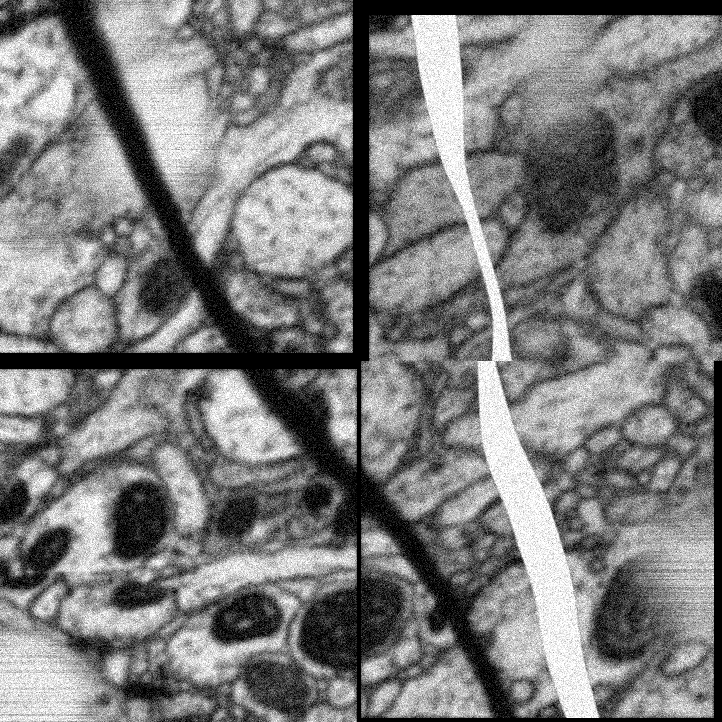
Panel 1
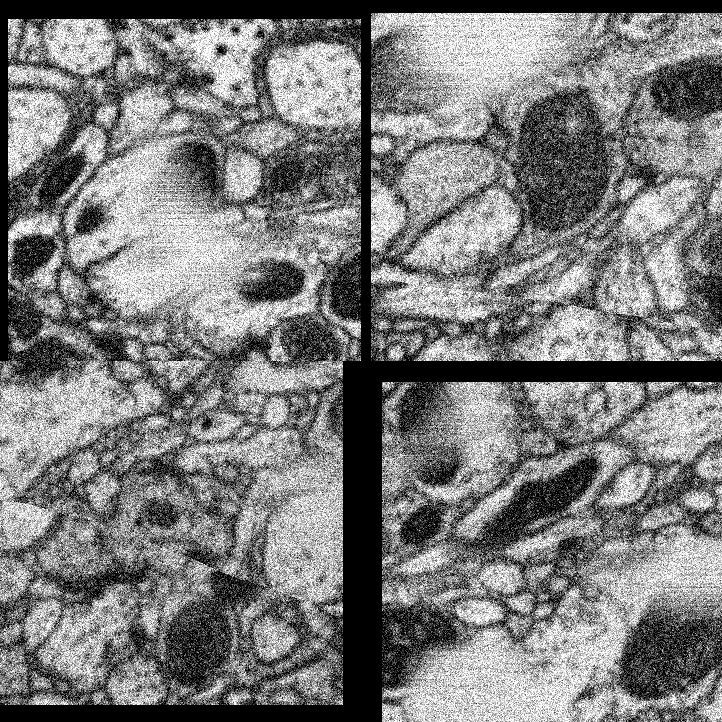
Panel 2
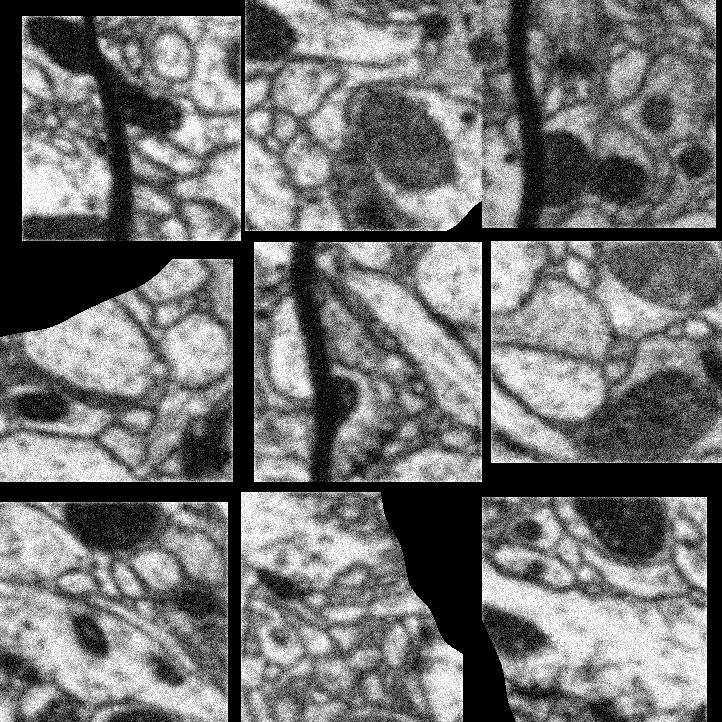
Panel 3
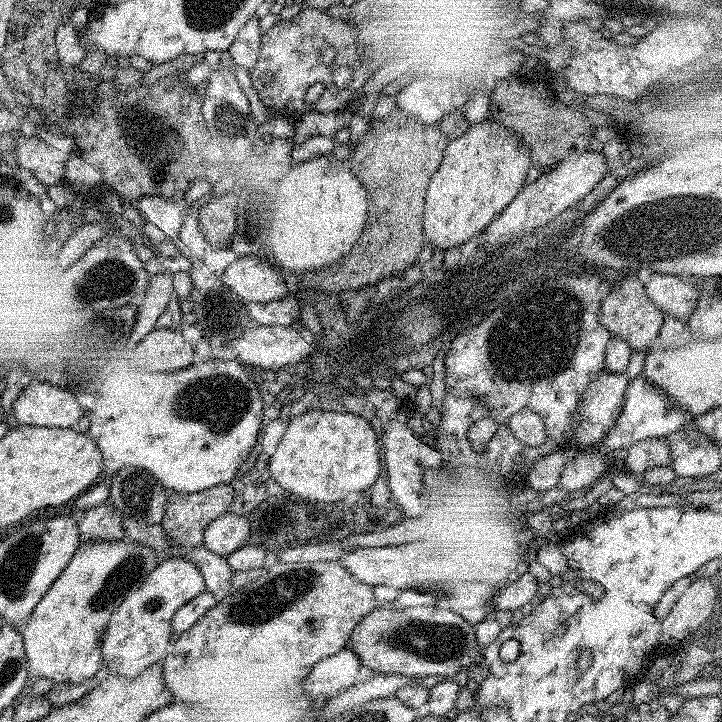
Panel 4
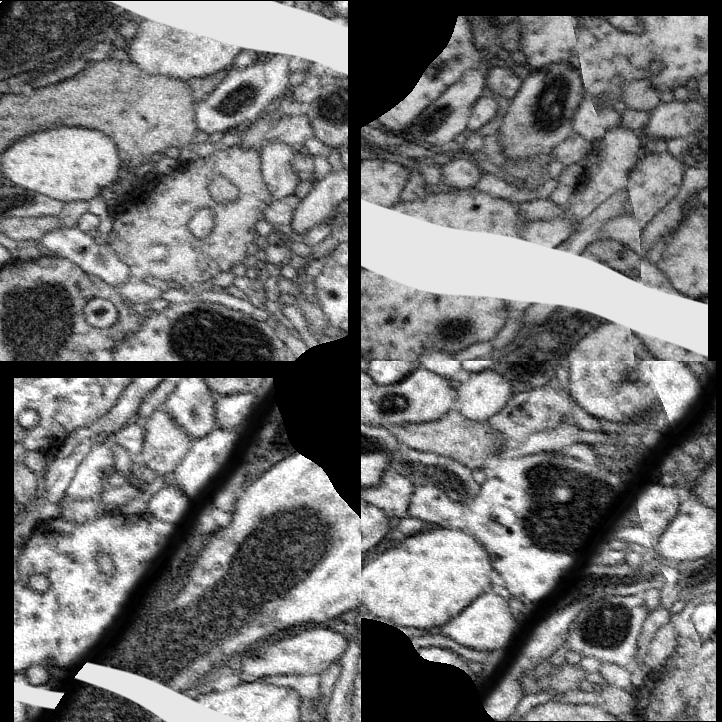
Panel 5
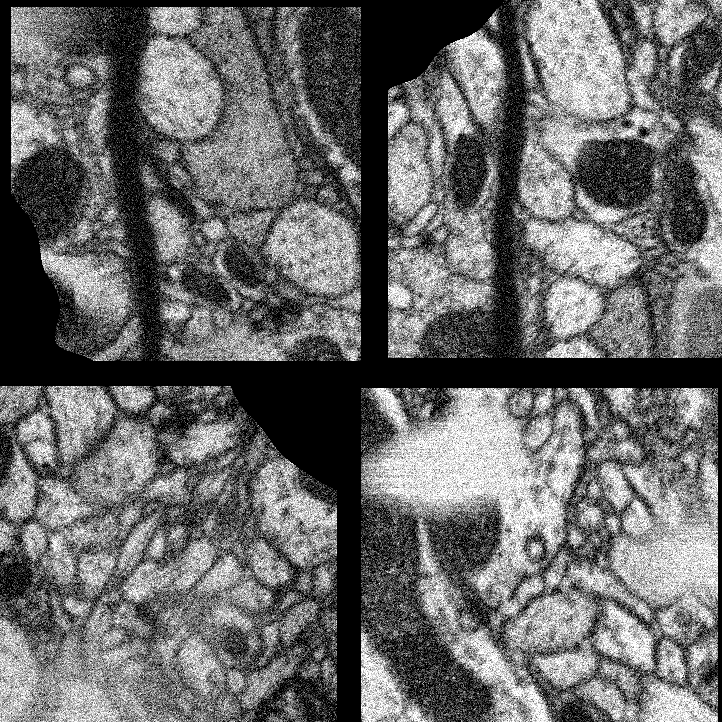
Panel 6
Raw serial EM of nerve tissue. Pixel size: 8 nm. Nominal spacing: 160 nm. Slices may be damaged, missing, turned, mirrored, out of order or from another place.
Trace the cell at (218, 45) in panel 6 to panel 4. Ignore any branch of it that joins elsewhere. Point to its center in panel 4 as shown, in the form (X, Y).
(397, 162)

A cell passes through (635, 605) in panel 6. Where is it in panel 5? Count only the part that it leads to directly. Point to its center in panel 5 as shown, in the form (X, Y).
(170, 504)

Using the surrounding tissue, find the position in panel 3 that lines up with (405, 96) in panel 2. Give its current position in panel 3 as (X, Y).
(624, 257)

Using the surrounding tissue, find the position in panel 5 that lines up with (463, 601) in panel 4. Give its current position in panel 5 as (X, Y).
(594, 132)

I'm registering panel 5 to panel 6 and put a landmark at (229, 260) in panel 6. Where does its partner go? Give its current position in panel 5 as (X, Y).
(241, 108)

